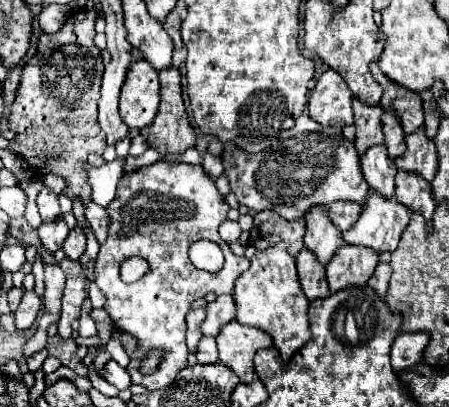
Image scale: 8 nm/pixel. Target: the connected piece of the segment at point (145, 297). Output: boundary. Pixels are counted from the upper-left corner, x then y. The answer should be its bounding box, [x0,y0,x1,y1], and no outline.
[96,160,248,390]

